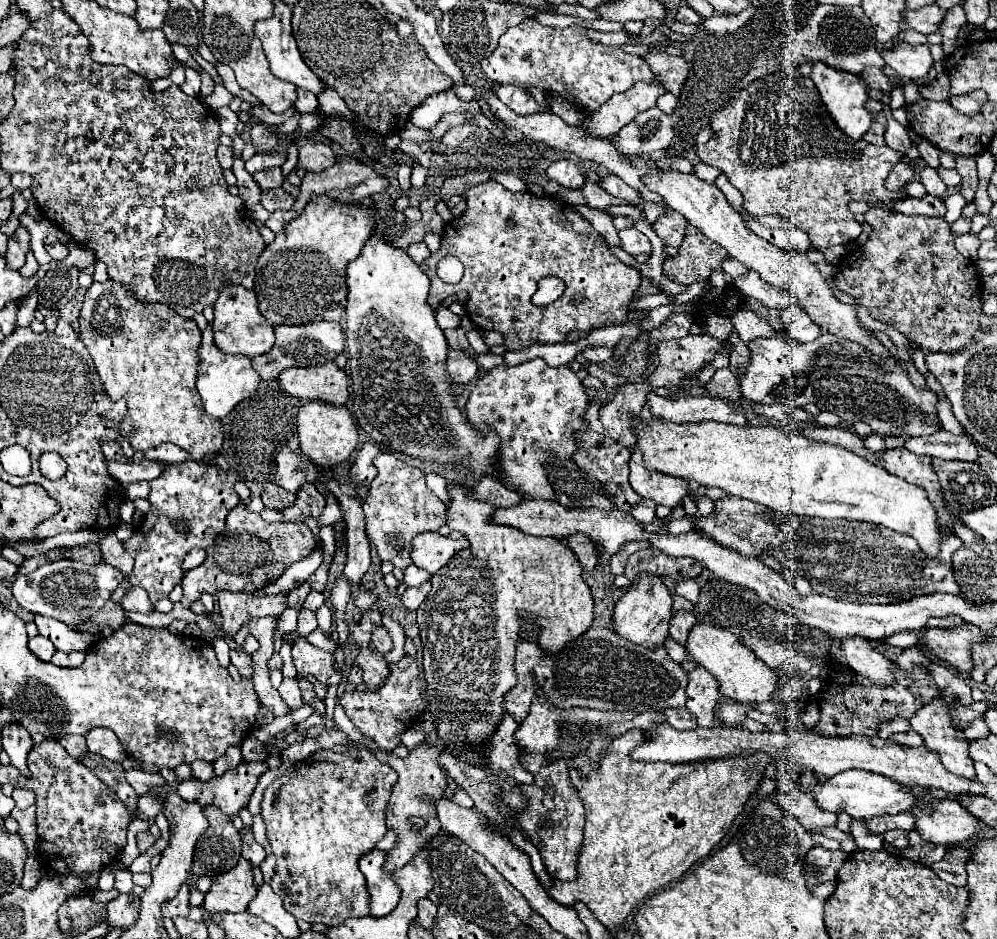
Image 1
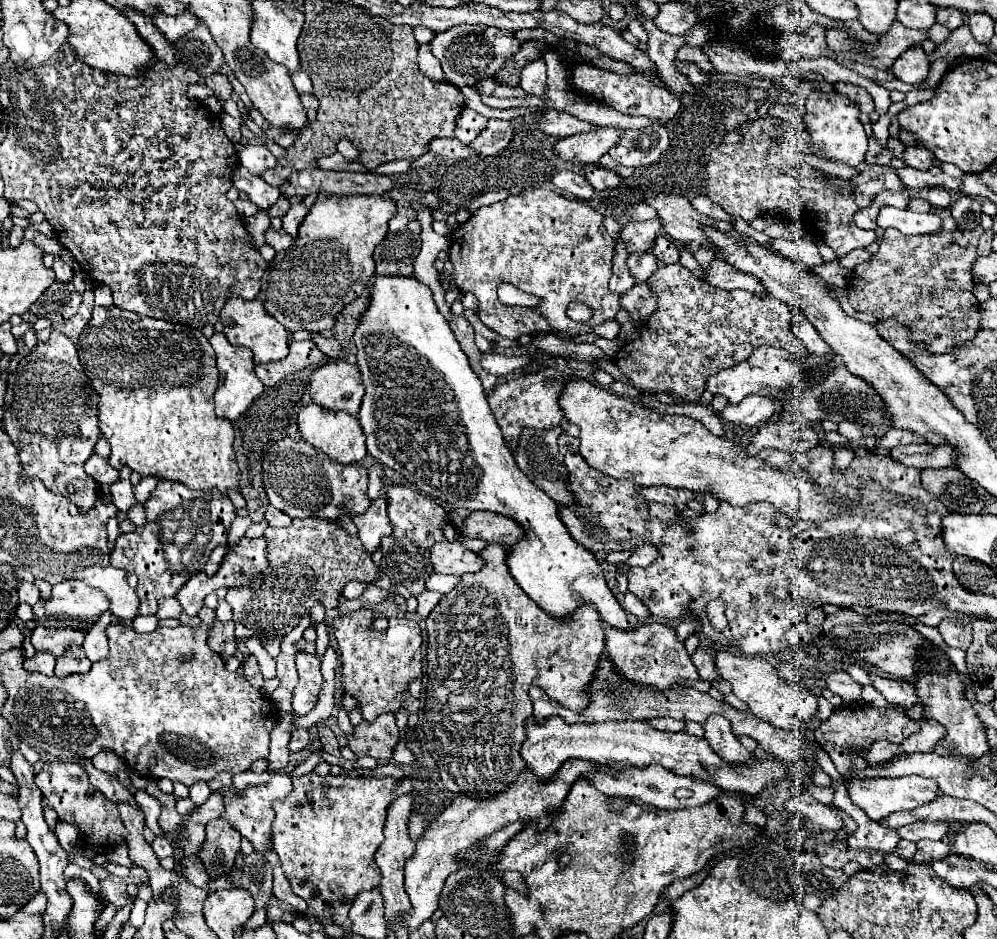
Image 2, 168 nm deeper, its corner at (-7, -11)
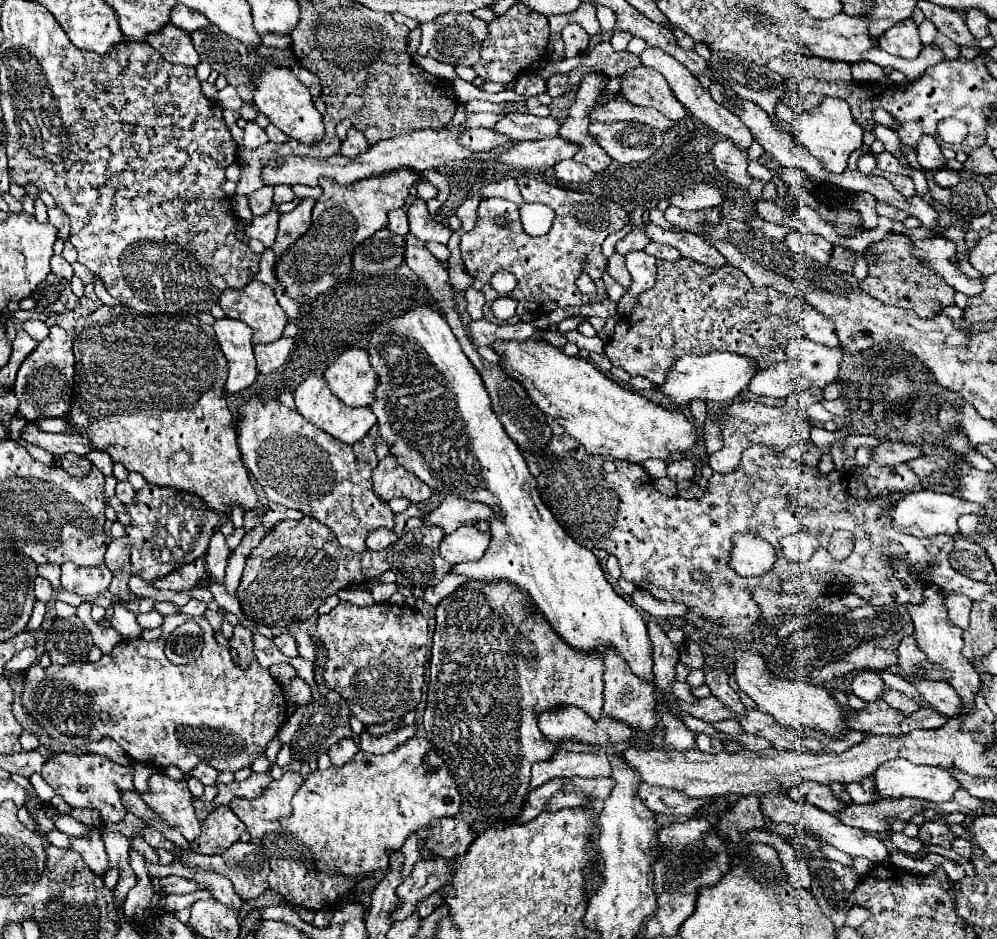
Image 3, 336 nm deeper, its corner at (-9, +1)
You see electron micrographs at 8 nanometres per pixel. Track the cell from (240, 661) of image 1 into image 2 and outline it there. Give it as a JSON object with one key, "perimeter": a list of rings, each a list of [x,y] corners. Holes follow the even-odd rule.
{"perimeter":[[[215,618],[213,626],[211,626],[211,632],[209,632],[207,646],[213,652],[221,654],[223,658],[233,656],[237,652],[237,640],[235,640],[235,634],[233,634],[233,622],[221,622],[221,620]]]}

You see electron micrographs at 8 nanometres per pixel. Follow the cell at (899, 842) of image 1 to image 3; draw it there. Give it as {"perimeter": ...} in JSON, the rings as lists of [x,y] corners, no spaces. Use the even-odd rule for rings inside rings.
{"perimeter":[[[891,834],[891,844],[899,850],[899,852],[905,852],[905,854],[917,854],[923,844],[919,838],[909,838],[905,834]]]}

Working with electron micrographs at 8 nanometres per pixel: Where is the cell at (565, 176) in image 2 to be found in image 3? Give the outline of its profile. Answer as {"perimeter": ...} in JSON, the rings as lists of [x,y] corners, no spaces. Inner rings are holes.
{"perimeter":[[[563,160],[563,162],[555,164],[553,172],[559,180],[569,182],[569,184],[585,184],[585,182],[591,182],[595,178],[595,174],[587,166],[577,164],[575,160]]]}

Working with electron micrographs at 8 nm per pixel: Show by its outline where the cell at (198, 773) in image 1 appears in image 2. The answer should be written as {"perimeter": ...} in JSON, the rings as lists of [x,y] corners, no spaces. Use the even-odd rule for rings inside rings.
{"perimeter":[[[197,782],[197,784],[193,784],[193,786],[189,788],[189,798],[191,798],[197,806],[201,806],[209,794],[211,794],[211,790],[209,790],[209,786],[207,786],[205,782]]]}

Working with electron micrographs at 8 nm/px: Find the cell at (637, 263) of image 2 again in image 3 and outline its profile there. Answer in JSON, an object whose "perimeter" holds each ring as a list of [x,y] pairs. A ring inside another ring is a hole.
{"perimeter":[[[629,252],[627,256],[627,270],[631,274],[631,286],[627,288],[625,296],[617,302],[617,312],[621,316],[629,316],[635,308],[635,302],[639,300],[639,294],[649,290],[655,284],[655,272],[657,272],[657,260],[651,258],[647,252]]]}

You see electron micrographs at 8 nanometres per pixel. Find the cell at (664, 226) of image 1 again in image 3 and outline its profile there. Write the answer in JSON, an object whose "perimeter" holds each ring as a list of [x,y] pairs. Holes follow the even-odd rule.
{"perimeter":[[[649,242],[645,252],[659,258],[659,260],[671,260],[671,262],[681,256],[673,246],[665,246],[665,244],[659,244],[659,242]]]}

